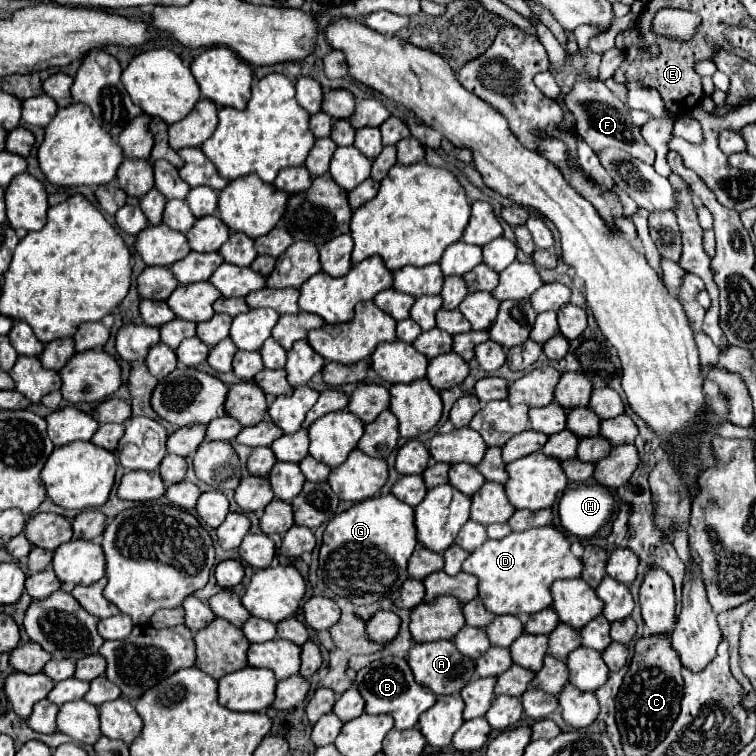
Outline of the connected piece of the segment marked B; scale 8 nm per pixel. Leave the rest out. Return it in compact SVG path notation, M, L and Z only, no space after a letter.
M383 656L375 660L371 666L359 670L355 678L355 686L365 698L365 704L367 704L365 712L367 714L391 714L395 718L395 728L399 730L417 726L419 716L437 702L437 696L427 686L415 682L407 660L395 658L395 656Z

